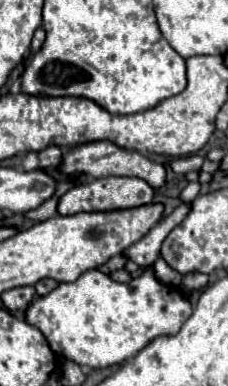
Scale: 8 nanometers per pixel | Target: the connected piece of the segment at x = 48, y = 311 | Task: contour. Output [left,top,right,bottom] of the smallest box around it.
[24,267,192,369]

